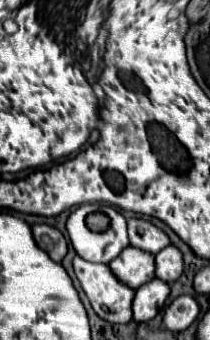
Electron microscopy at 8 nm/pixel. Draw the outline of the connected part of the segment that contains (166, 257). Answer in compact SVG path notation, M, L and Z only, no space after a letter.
M169 244L155 256L155 274L157 278L173 284L183 272L183 254L177 246Z

